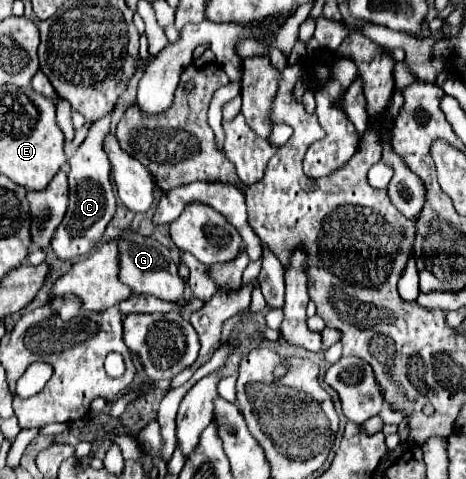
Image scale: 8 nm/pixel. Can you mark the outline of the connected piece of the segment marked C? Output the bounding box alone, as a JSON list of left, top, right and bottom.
[51,112,115,260]

